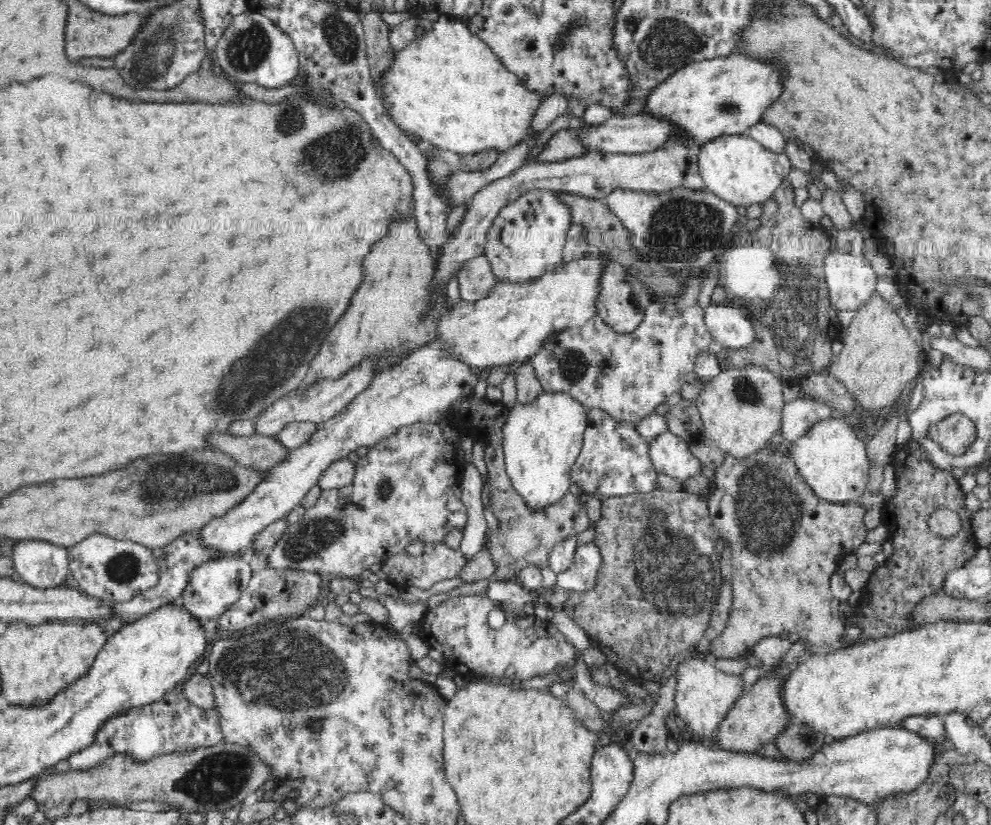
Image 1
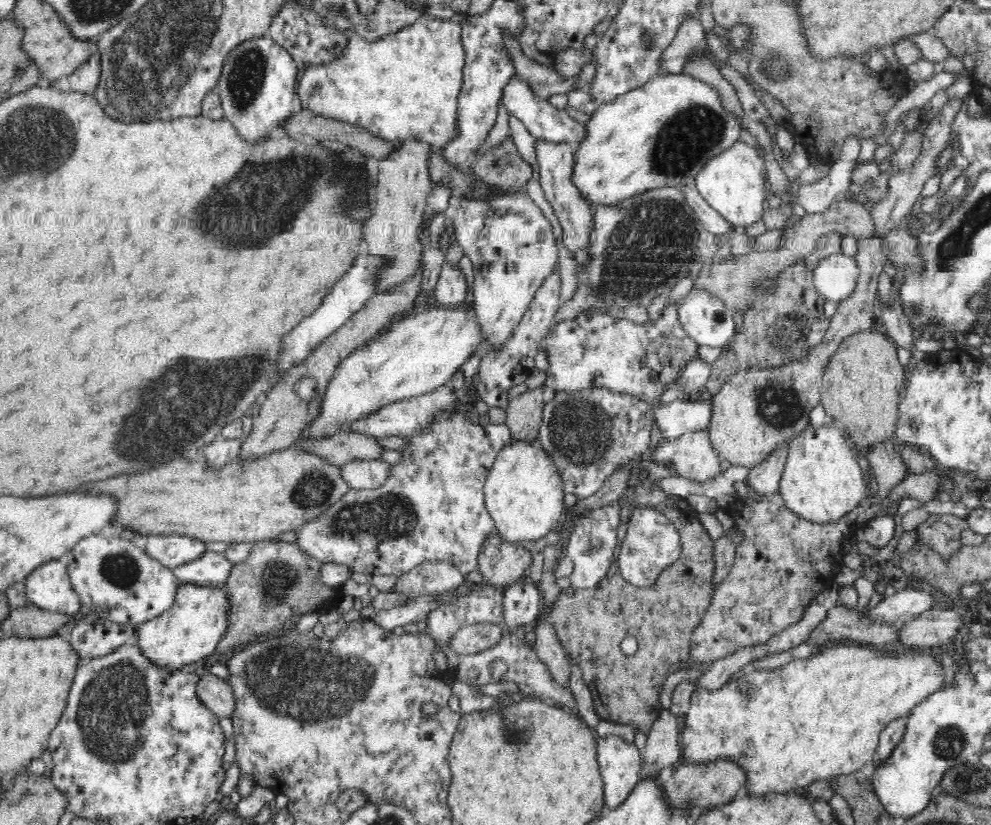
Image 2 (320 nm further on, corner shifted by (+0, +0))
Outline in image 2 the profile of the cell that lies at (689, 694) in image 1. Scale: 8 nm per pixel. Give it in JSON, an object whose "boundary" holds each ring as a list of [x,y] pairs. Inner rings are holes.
{"boundary":[[[828,643],[827,645],[815,650],[811,657],[804,659],[795,659],[786,662],[783,666],[771,670],[755,670],[746,671],[745,676],[740,676],[736,680],[724,684],[722,688],[716,690],[707,690],[698,687],[698,690],[692,692],[689,706],[684,708],[684,729],[682,730],[682,762],[704,762],[713,761],[716,757],[728,757],[740,763],[746,771],[746,790],[748,793],[755,795],[763,795],[765,792],[772,791],[776,793],[799,793],[815,780],[822,779],[833,781],[834,776],[839,774],[858,774],[858,770],[867,767],[876,759],[879,741],[882,730],[889,725],[890,721],[901,717],[910,716],[911,711],[920,705],[926,698],[940,693],[944,689],[944,658],[940,656],[940,652],[926,652],[926,648],[922,650],[910,650],[904,648],[904,652],[894,654],[880,654],[876,652],[876,648],[864,648],[864,644],[854,643]]]}

